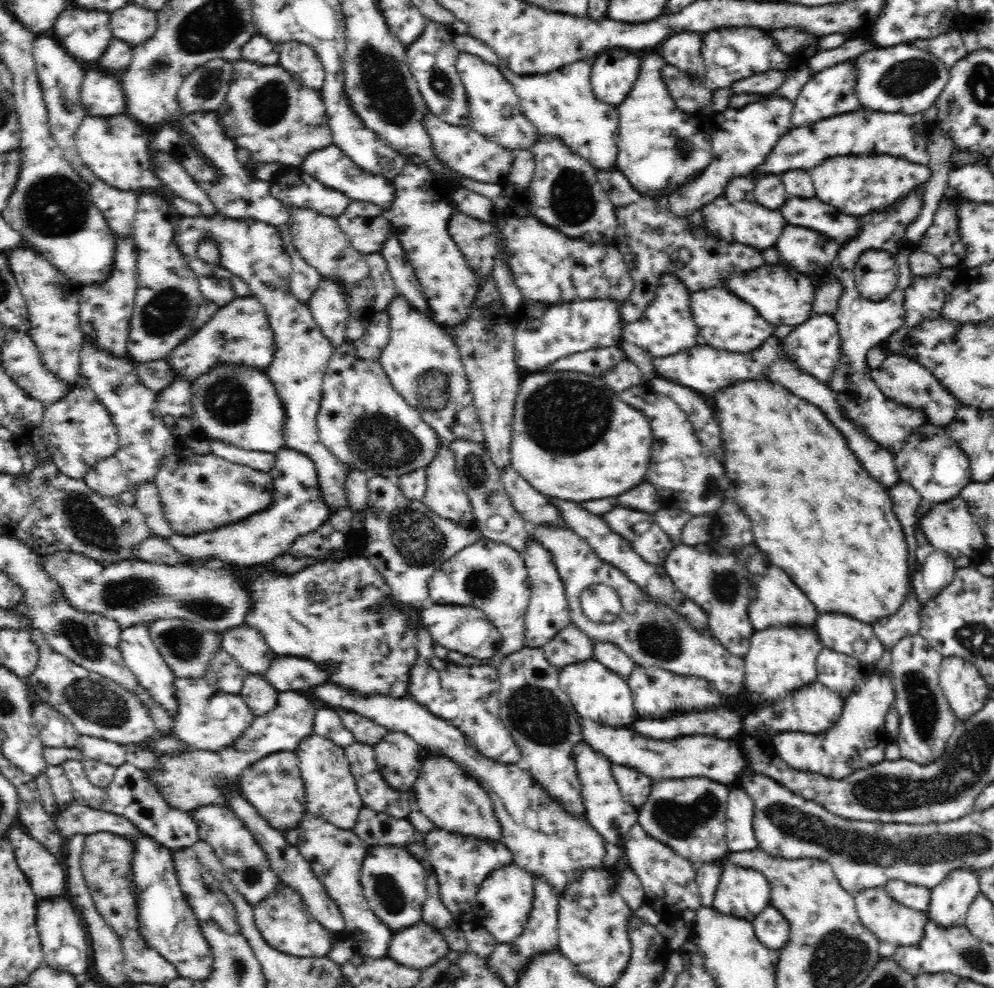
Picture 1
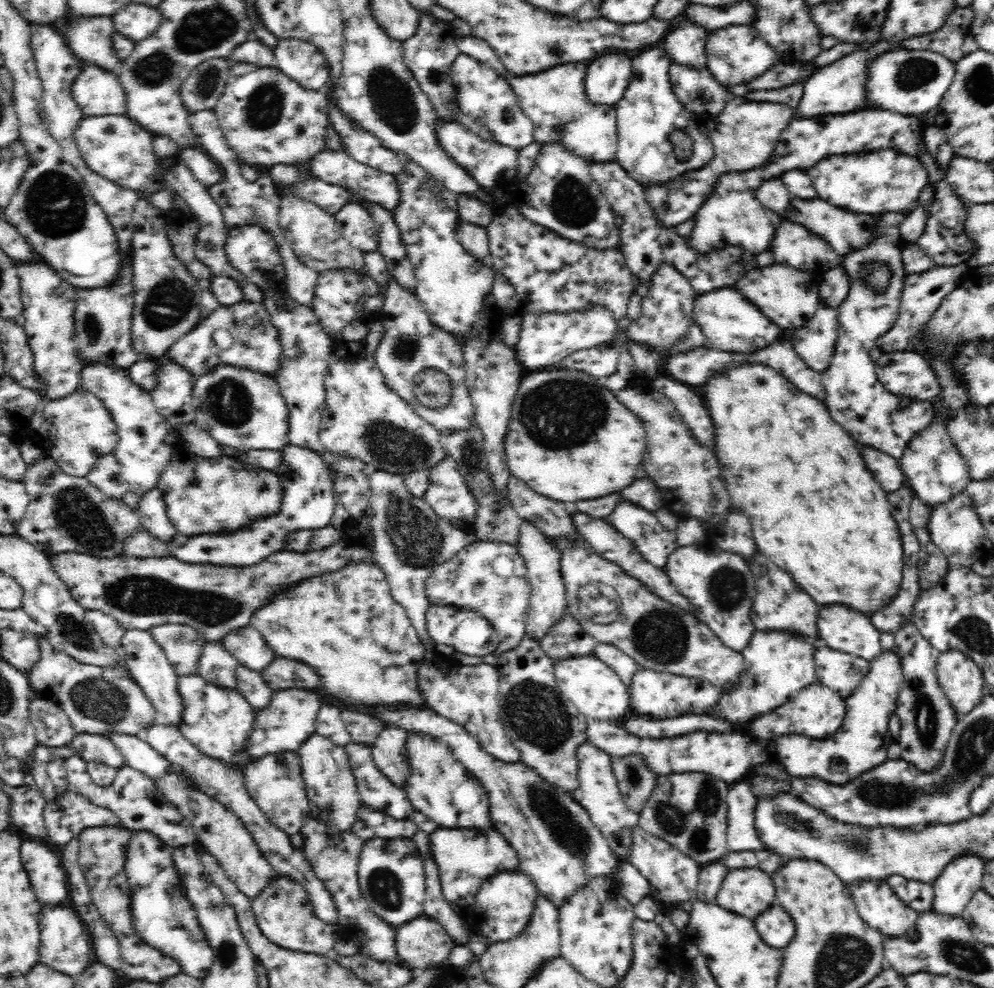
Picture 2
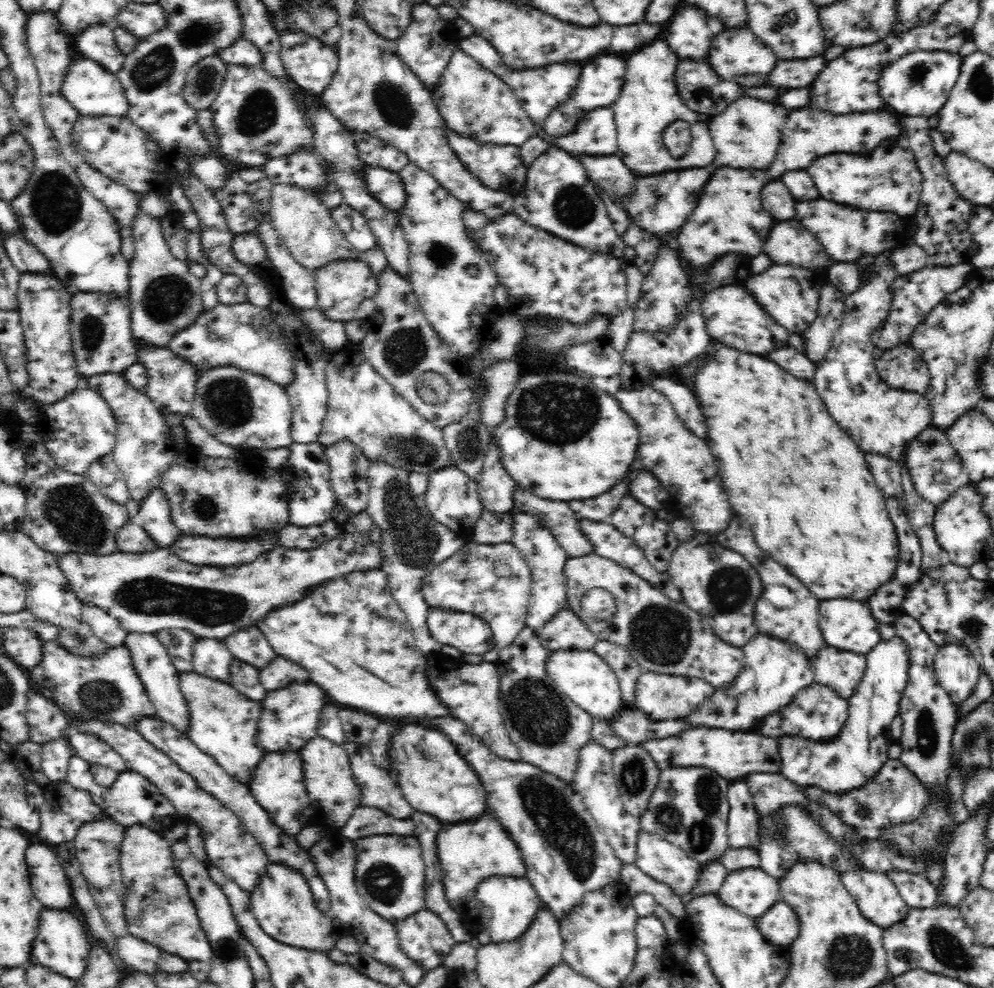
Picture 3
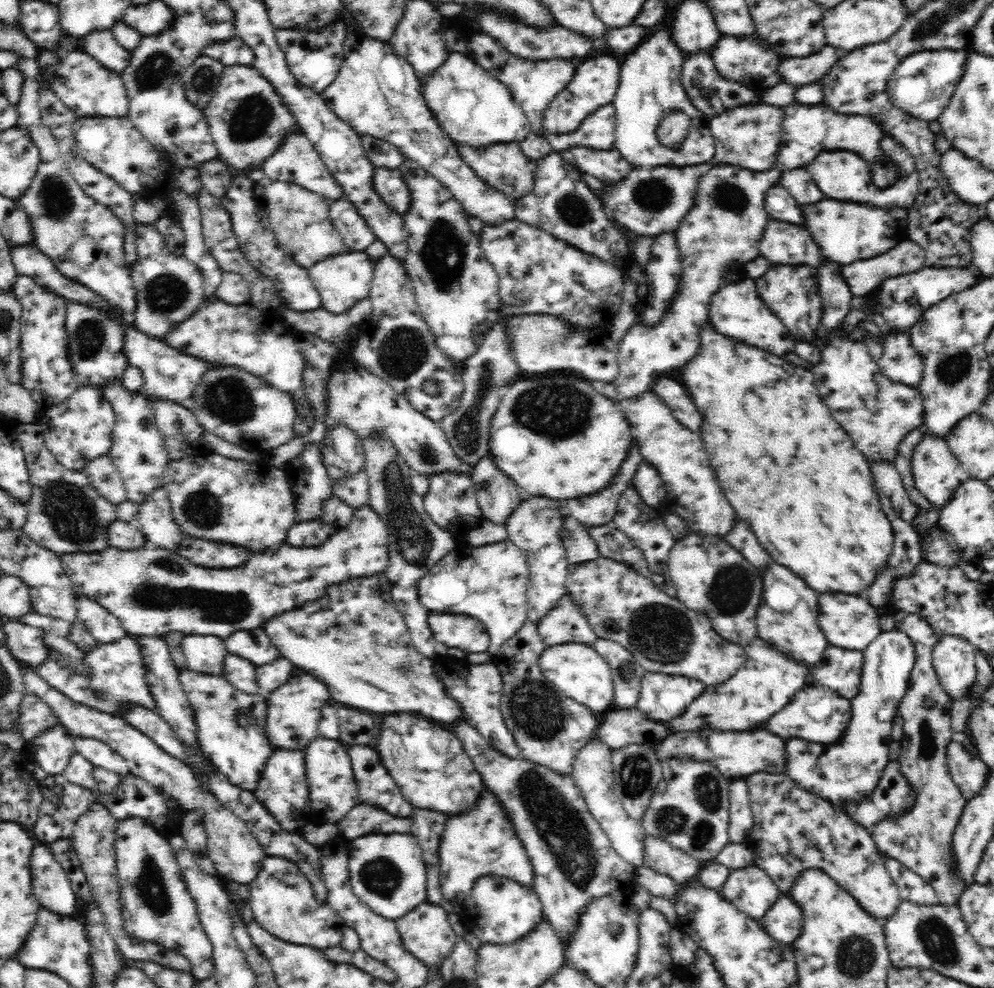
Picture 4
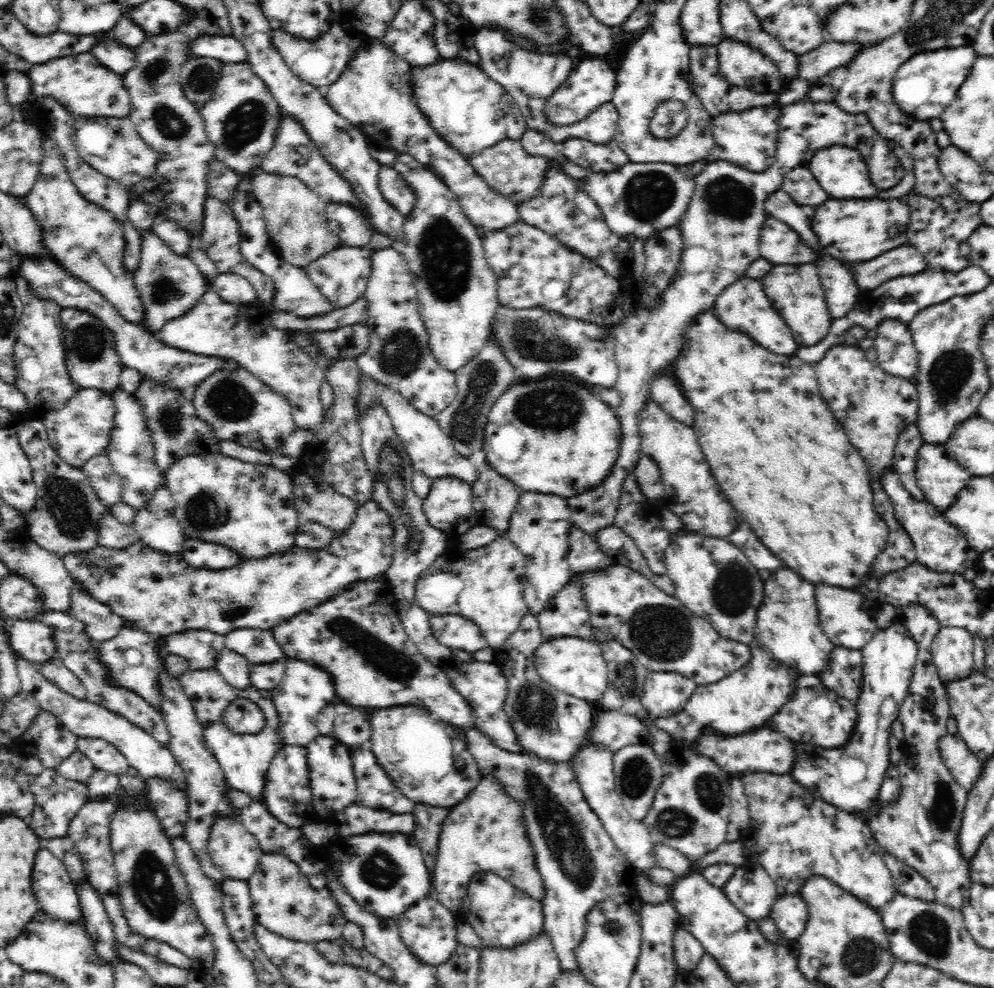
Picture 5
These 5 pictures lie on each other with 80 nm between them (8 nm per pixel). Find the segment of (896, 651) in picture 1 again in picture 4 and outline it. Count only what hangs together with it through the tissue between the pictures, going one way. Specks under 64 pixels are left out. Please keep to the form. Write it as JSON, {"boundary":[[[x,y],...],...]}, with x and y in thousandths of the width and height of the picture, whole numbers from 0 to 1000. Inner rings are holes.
{"boundary":[[[902,617],[898,624],[899,630],[901,630],[900,638],[911,641],[915,645],[915,649],[920,651],[921,670],[915,683],[915,693],[910,706],[907,706],[904,713],[904,724],[908,727],[908,744],[904,750],[906,760],[902,770],[906,773],[908,785],[921,799],[923,809],[921,815],[910,825],[893,827],[879,835],[878,849],[887,863],[892,864],[897,869],[904,870],[909,877],[920,882],[922,886],[931,889],[932,893],[940,898],[948,916],[962,916],[970,898],[966,896],[964,886],[960,884],[960,871],[958,871],[956,864],[956,856],[960,841],[962,841],[968,826],[972,809],[968,807],[968,803],[959,790],[953,766],[955,751],[962,747],[958,739],[956,723],[959,707],[949,698],[939,675],[939,658],[945,649],[940,643],[939,637],[922,621],[913,621]]]}

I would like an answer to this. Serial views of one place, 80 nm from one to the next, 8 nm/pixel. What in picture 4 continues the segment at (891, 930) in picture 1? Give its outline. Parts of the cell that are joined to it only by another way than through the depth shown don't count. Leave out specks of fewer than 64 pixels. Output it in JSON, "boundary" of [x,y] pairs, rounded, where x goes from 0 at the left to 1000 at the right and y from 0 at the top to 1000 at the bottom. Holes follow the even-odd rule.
{"boundary":[[[757,783],[751,787],[749,793],[754,800],[759,838],[755,840],[748,854],[755,860],[756,873],[777,889],[789,905],[795,901],[795,897],[799,895],[805,881],[826,879],[840,889],[841,893],[851,900],[879,930],[889,933],[893,928],[898,927],[907,913],[904,901],[892,882],[890,873],[887,873],[887,869],[885,869],[887,862],[875,844],[871,844],[868,836],[855,829],[833,809],[807,799],[789,783]]]}

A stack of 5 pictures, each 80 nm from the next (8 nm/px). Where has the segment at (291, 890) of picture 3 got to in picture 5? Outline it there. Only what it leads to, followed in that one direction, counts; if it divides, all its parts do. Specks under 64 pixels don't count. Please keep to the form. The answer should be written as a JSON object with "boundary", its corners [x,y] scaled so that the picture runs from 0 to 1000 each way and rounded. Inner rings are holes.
{"boundary":[[[266,863],[258,883],[248,892],[258,933],[272,943],[295,952],[316,955],[344,949],[349,931],[340,914],[332,908],[332,902],[316,900],[302,878],[288,865]]]}

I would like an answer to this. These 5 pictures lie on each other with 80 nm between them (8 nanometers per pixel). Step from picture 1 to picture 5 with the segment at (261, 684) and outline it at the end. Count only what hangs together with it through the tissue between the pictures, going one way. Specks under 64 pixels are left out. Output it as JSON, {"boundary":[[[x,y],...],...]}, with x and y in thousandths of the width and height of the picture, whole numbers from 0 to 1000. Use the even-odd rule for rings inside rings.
{"boundary":[[[227,656],[218,664],[216,676],[232,694],[241,698],[256,696],[253,690],[253,672],[247,665]]]}

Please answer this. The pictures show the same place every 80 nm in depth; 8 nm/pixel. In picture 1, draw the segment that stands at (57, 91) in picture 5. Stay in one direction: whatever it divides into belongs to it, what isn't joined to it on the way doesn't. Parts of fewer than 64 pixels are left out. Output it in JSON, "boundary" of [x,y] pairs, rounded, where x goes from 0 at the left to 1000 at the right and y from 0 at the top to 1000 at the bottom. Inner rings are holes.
{"boundary":[[[89,73],[82,83],[82,107],[89,117],[117,117],[127,113],[127,99],[118,78]]]}

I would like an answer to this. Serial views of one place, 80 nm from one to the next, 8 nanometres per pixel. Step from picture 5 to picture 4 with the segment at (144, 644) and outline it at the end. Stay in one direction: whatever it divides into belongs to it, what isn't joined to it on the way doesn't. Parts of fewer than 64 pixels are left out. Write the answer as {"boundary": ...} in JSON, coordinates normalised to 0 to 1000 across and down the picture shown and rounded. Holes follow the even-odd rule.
{"boundary":[[[127,643],[114,651],[101,652],[82,664],[82,675],[85,680],[80,682],[53,654],[48,654],[48,666],[33,677],[48,694],[64,702],[70,710],[103,722],[126,727],[126,721],[133,716],[145,716],[152,720],[157,718],[157,712],[145,685],[147,675],[143,671],[141,655],[137,653],[133,643]]]}

